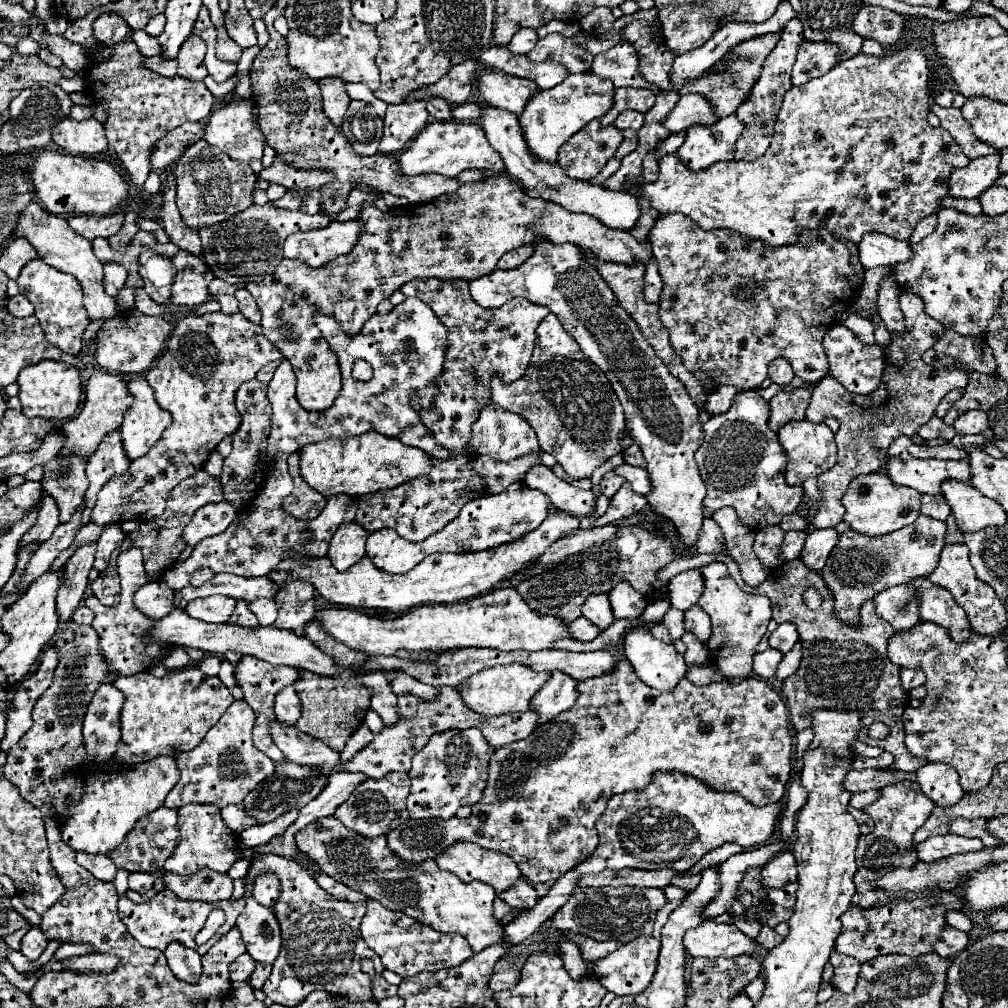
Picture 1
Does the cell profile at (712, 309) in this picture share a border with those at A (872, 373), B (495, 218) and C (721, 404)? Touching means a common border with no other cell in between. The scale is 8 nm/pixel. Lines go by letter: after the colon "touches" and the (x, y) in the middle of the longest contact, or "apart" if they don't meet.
A: touches (823, 348)
B: touches (651, 247)
C: touches (727, 385)

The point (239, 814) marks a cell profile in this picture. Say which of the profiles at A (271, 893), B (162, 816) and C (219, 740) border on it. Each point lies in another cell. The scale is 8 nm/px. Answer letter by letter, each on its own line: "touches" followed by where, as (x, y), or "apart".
A: apart
B: apart
C: touches (232, 803)

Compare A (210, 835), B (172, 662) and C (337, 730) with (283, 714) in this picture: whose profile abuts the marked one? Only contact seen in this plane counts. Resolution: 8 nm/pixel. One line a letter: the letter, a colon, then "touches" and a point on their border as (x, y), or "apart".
A: apart
B: apart
C: touches (299, 704)

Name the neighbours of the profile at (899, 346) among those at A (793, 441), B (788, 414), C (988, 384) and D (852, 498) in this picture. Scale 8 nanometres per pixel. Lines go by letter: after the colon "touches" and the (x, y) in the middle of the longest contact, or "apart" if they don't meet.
A: touches (836, 458)
B: touches (808, 404)
C: touches (969, 378)
D: touches (848, 486)

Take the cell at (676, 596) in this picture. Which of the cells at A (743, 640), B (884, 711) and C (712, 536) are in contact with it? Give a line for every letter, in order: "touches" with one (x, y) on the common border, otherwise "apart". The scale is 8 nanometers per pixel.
A: touches (703, 585)
B: touches (675, 575)
C: apart

